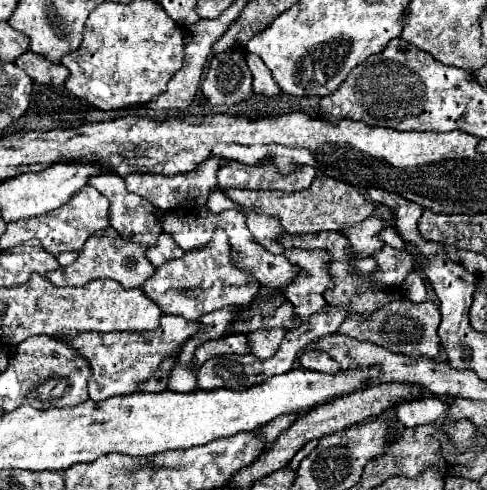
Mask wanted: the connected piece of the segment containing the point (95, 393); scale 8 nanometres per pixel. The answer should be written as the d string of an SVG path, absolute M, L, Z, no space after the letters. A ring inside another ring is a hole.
M161 316L161 324L155 332L79 332L75 336L65 336L65 342L83 354L91 364L89 398L95 402L107 400L111 396L127 396L137 392L137 386L167 360L167 356L179 356L181 348L201 330L199 322L183 320L181 316Z

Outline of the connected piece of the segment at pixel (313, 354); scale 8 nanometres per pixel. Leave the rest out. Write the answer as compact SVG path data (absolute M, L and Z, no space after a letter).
M313 348L301 352L299 364L303 368L319 370L319 372L339 372L339 364L333 358L329 358L325 352L319 352L319 350L313 350Z

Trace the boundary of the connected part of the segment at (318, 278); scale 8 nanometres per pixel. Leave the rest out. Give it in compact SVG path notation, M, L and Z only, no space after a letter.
M287 248L285 256L299 266L299 274L283 288L283 294L295 306L295 314L307 322L309 314L325 306L325 292L333 288L333 278L329 274L331 254L327 250Z

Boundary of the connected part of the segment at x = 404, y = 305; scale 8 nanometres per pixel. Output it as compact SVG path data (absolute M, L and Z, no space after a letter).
M393 300L393 302L387 302L385 308L375 310L373 316L347 316L339 326L339 332L361 342L375 342L377 346L383 346L391 352L401 352L407 356L437 358L441 350L439 336L437 336L439 322L441 322L439 308L431 300L425 300L421 304L415 304L411 300Z

